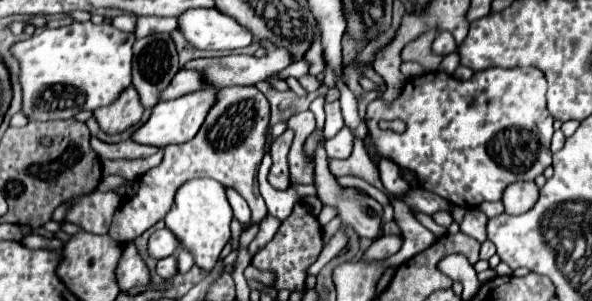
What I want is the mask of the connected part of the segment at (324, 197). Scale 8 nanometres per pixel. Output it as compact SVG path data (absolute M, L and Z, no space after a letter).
M324 140L318 144L318 152L316 152L316 160L314 160L314 188L318 194L318 200L324 206L332 206L338 210L338 218L342 220L344 226L352 228L358 236L366 236L370 240L376 240L378 230L380 230L380 222L382 222L382 204L378 200L374 200L370 194L352 188L352 186L342 186L332 172L326 166L326 152L324 152Z

